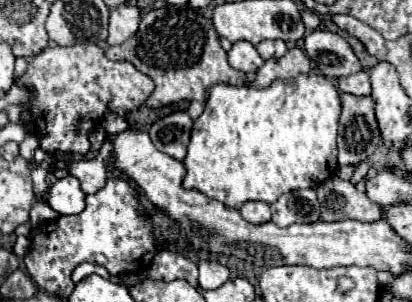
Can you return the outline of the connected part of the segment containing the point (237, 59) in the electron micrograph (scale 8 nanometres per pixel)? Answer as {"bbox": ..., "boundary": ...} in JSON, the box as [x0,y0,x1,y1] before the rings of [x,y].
{"bbox":[228,40,264,72],"boundary":[[[246,40],[232,44],[232,48],[228,52],[228,62],[232,68],[242,70],[242,72],[256,72],[264,64],[264,60],[256,52],[256,48]]]}

